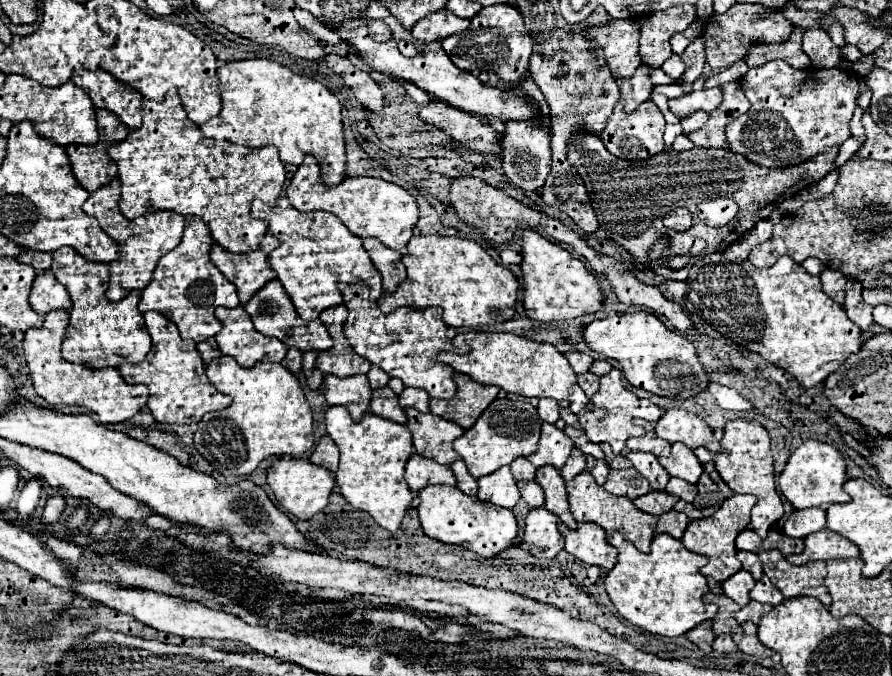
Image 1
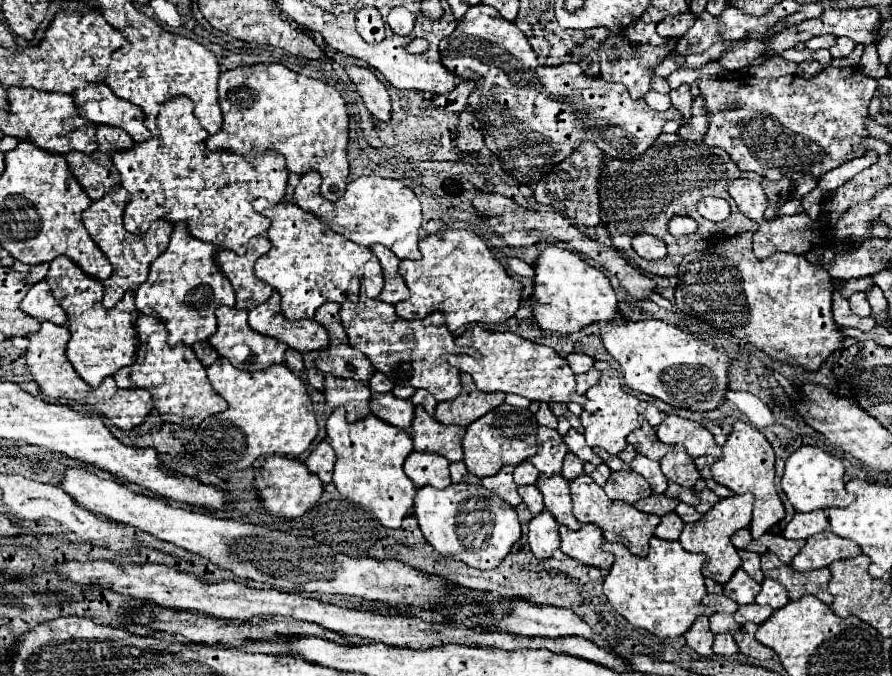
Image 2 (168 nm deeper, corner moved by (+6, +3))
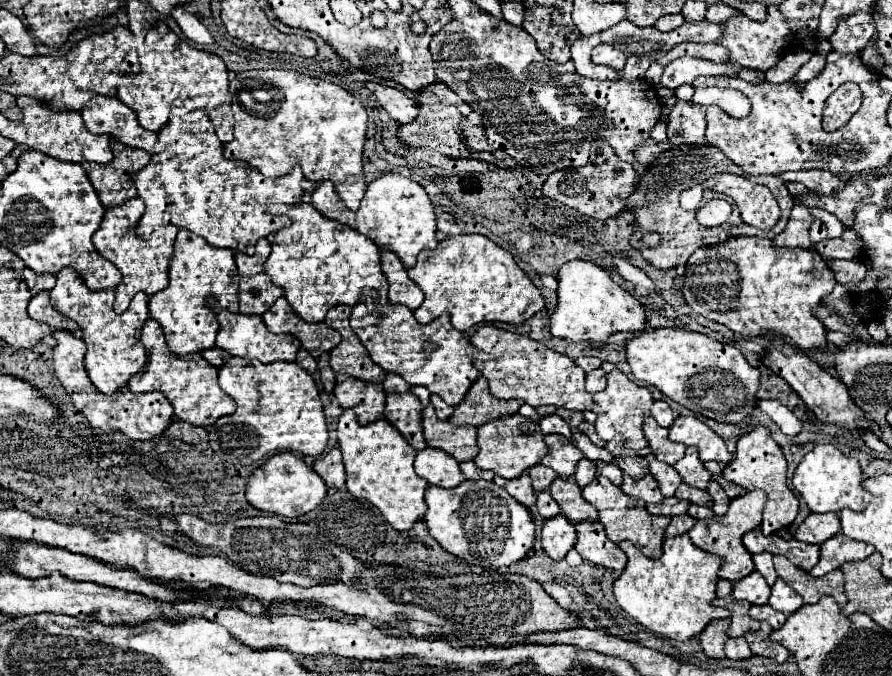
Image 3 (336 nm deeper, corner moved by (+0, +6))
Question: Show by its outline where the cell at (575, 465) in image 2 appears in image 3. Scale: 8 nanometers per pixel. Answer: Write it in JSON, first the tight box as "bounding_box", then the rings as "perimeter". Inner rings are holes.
{"bounding_box":[575,458,595,488],"perimeter":[[[587,458],[579,460],[579,462],[577,462],[577,470],[575,470],[575,480],[577,480],[577,484],[583,488],[583,486],[587,486],[593,478],[595,478],[595,462],[593,462],[593,460],[587,460]]]}

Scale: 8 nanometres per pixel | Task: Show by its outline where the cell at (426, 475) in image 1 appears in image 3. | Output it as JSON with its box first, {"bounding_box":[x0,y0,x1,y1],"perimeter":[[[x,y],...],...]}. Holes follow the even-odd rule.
{"bounding_box":[415,448,465,488],"perimeter":[[[425,448],[417,452],[415,472],[429,484],[441,488],[455,488],[465,480],[463,472],[459,470],[459,462],[437,448]]]}

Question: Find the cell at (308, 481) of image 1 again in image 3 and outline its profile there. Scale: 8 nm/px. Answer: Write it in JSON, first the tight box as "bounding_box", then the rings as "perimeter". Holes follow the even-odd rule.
{"bounding_box":[247,452,327,518],"perimeter":[[[281,452],[271,456],[263,466],[259,466],[247,484],[247,500],[257,510],[267,514],[277,514],[285,518],[299,518],[321,504],[327,494],[325,482],[319,474],[303,462],[303,458],[295,456],[293,452]]]}

